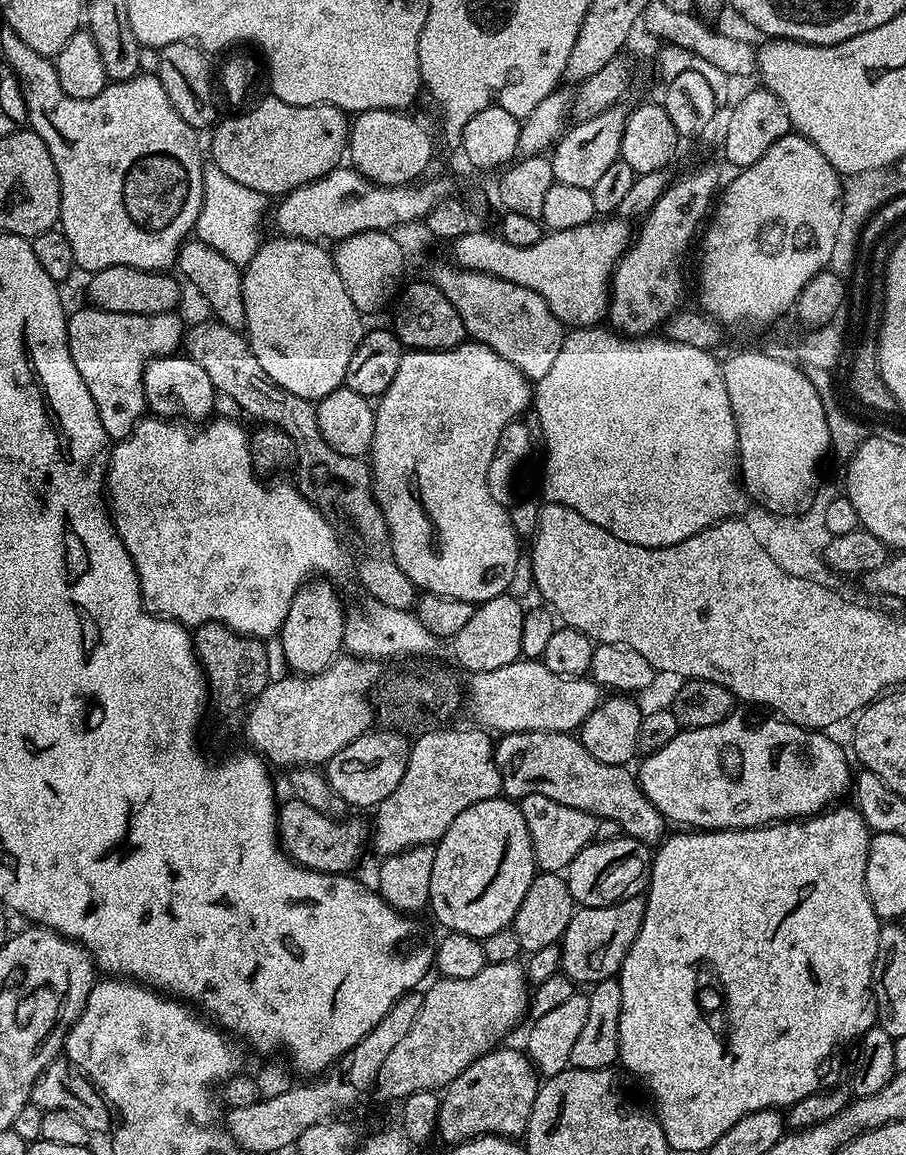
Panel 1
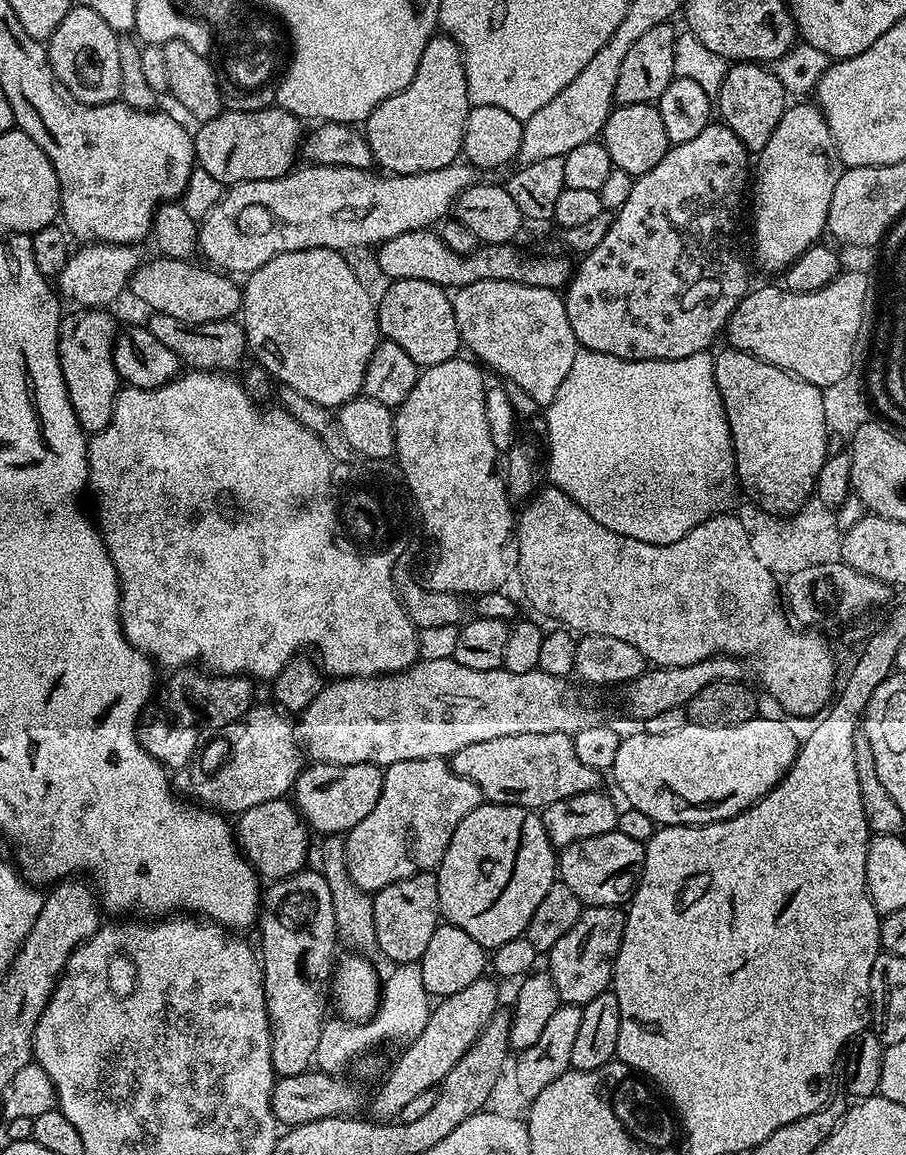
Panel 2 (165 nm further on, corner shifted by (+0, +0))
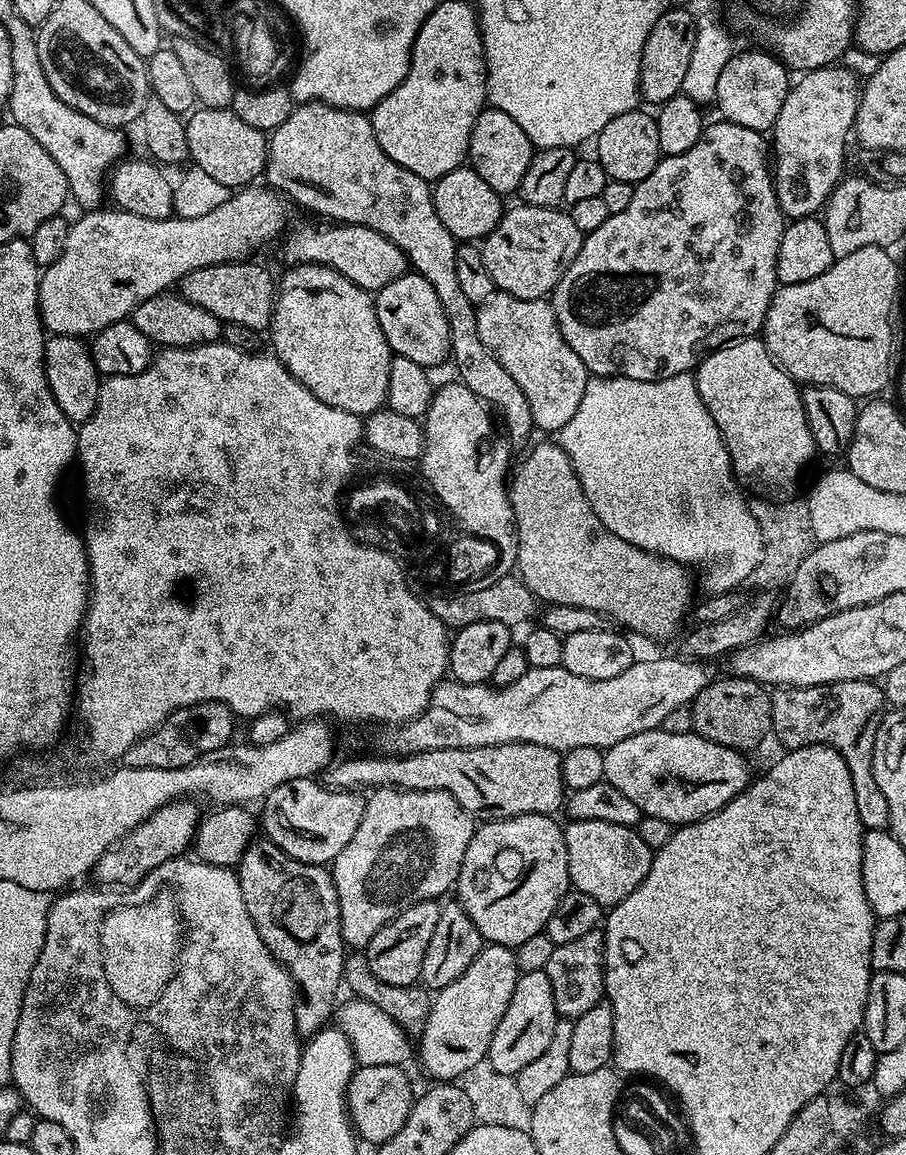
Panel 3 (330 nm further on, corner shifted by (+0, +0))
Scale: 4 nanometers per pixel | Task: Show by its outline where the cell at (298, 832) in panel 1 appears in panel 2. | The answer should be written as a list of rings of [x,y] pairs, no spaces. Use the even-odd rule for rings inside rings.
[[[281,798],[262,802],[250,810],[239,813],[234,831],[240,845],[240,851],[253,861],[259,875],[265,881],[281,880],[301,871],[308,860],[308,823],[301,816],[295,803]]]

